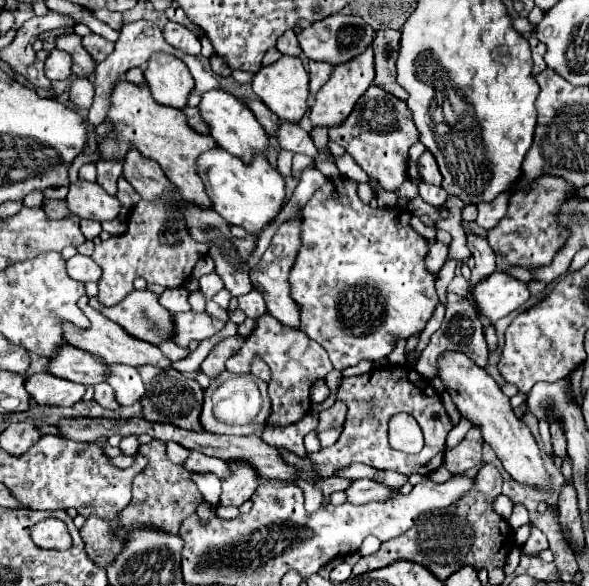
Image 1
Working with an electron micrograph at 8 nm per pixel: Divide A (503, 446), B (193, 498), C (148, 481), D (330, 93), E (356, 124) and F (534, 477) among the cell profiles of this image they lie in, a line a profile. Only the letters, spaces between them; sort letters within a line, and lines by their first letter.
A F
B C
D
E

